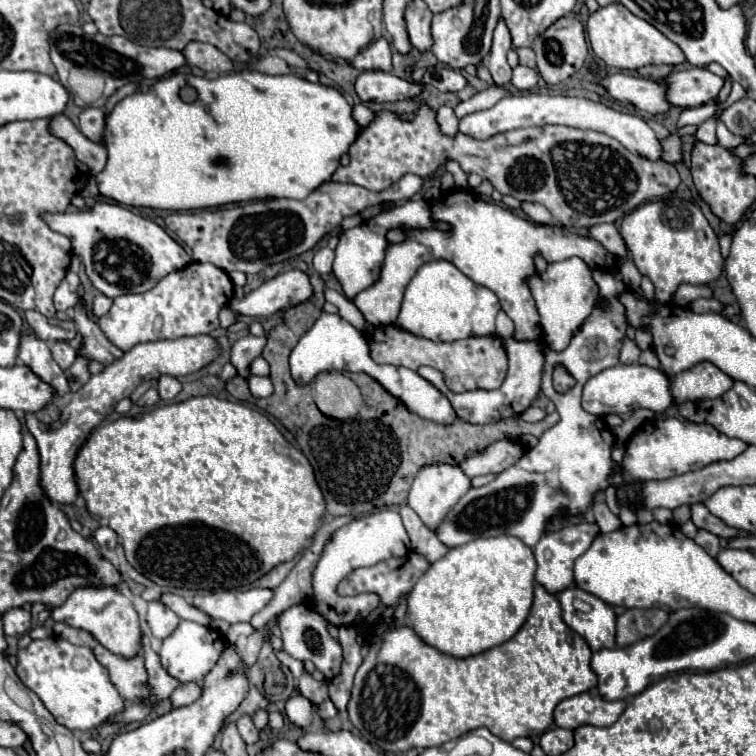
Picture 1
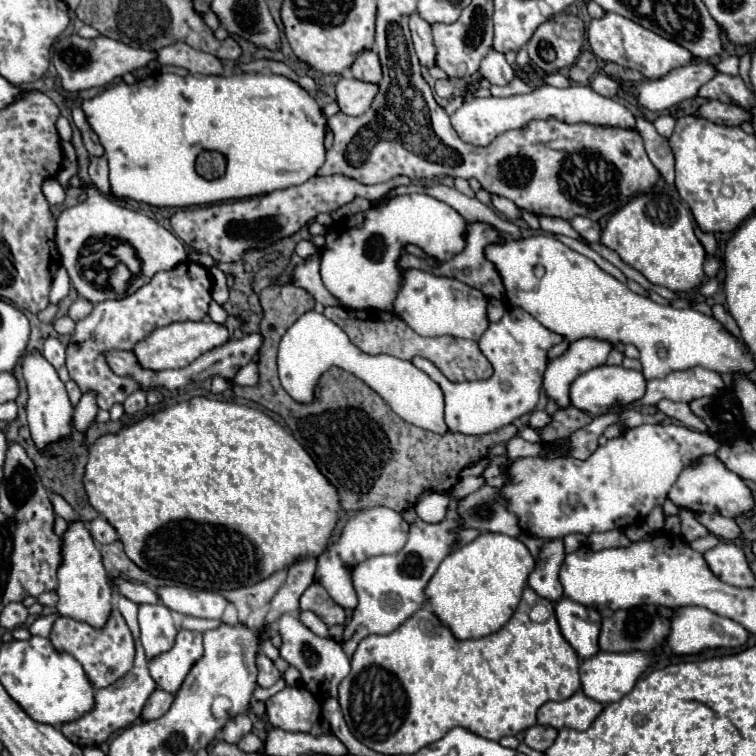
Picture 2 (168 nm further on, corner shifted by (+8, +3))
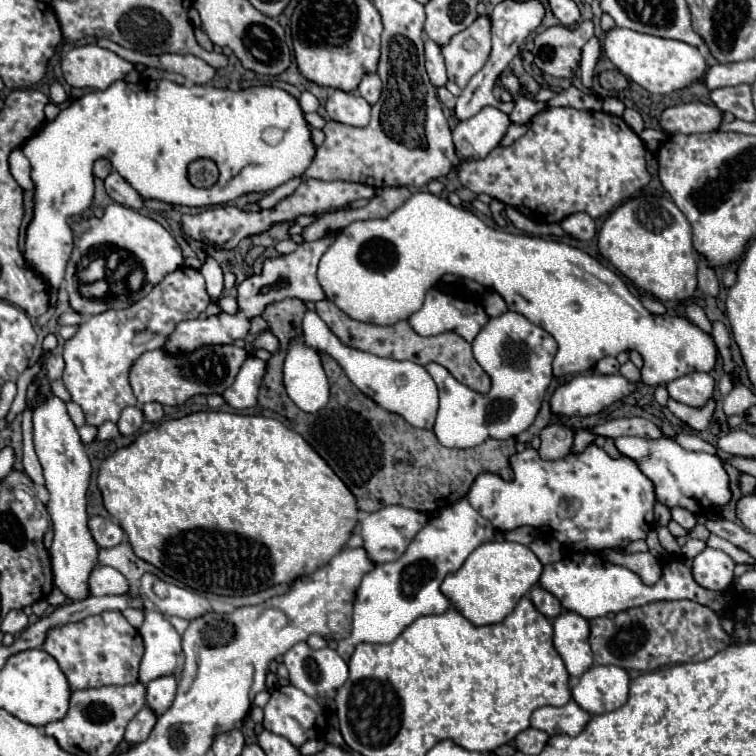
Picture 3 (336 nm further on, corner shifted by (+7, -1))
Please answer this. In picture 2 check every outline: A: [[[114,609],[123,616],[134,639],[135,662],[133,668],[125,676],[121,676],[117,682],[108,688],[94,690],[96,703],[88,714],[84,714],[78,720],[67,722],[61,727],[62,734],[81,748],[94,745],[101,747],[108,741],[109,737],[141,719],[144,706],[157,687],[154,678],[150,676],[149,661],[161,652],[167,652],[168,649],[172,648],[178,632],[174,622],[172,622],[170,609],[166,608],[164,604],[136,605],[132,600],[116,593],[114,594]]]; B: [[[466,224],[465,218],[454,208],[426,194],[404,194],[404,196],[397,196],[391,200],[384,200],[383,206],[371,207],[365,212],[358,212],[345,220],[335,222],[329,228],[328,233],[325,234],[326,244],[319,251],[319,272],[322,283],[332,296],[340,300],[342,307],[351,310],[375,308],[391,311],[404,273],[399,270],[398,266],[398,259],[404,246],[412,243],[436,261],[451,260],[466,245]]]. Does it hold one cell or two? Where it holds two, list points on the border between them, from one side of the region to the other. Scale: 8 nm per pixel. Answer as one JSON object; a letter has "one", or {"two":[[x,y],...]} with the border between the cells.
{"A":{"two":[[139,605],[137,613],[139,638],[145,658],[148,661]]},"B":"one"}

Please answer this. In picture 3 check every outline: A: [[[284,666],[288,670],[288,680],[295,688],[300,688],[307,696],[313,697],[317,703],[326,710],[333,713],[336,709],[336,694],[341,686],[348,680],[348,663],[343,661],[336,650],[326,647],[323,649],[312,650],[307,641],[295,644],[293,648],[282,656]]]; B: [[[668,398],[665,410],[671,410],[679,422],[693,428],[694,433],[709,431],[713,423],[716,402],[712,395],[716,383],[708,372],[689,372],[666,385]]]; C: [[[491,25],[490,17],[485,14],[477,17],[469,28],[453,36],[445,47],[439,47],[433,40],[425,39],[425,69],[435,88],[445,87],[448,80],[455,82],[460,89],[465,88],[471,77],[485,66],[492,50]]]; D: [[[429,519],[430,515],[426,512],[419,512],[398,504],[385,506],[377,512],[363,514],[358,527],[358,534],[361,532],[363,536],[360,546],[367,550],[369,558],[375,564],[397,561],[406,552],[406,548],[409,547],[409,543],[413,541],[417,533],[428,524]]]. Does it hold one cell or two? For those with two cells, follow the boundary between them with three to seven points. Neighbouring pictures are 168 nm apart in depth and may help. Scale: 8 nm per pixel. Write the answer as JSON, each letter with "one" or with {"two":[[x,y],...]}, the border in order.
{"A":"one","B":{"two":[[670,397],[690,406],[699,406],[711,399]]},"C":{"two":[[441,47],[440,50],[448,79]]},"D":"one"}

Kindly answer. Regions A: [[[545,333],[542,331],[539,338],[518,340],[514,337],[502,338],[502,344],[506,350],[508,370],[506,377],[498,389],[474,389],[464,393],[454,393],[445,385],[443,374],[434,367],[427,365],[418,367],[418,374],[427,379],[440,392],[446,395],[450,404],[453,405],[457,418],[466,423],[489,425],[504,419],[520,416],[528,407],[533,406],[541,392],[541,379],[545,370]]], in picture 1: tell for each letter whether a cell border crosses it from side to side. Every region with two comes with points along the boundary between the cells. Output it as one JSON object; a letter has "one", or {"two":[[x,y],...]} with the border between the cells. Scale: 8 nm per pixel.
{"A":"one"}

